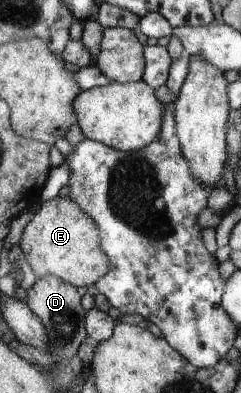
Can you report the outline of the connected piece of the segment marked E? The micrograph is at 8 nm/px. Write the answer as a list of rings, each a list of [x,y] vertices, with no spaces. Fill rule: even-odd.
[[[58,196],[36,207],[34,217],[23,228],[19,245],[37,278],[50,274],[82,288],[95,284],[110,270],[108,258],[103,252],[99,226],[69,196]]]

